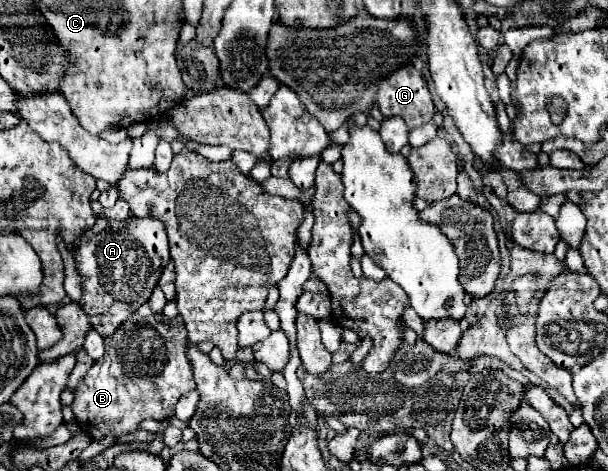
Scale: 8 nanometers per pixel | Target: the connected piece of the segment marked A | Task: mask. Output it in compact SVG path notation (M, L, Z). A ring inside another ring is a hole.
M153 216L127 220L97 218L95 226L85 230L73 250L77 270L83 276L83 298L79 300L85 312L93 318L93 330L103 338L113 334L121 322L141 304L145 304L157 286L163 268L171 260L167 248L165 224ZM105 300L107 306L105 306Z

